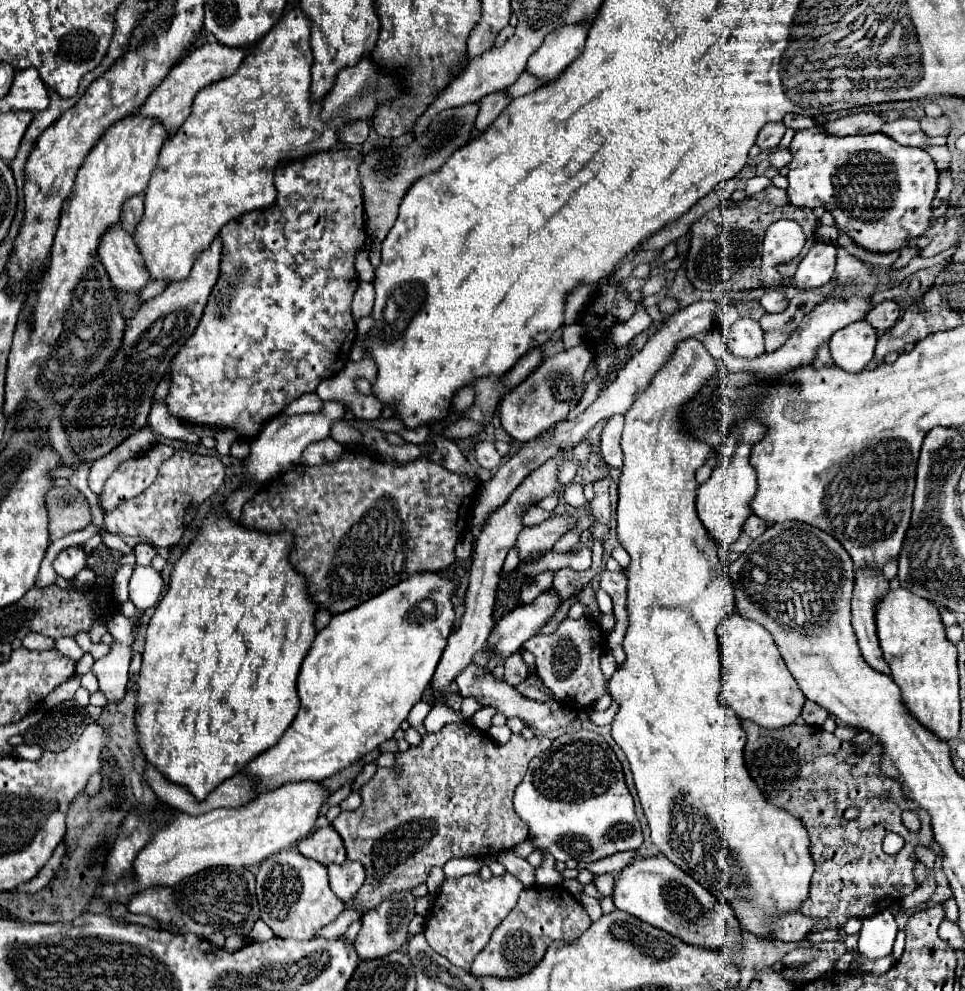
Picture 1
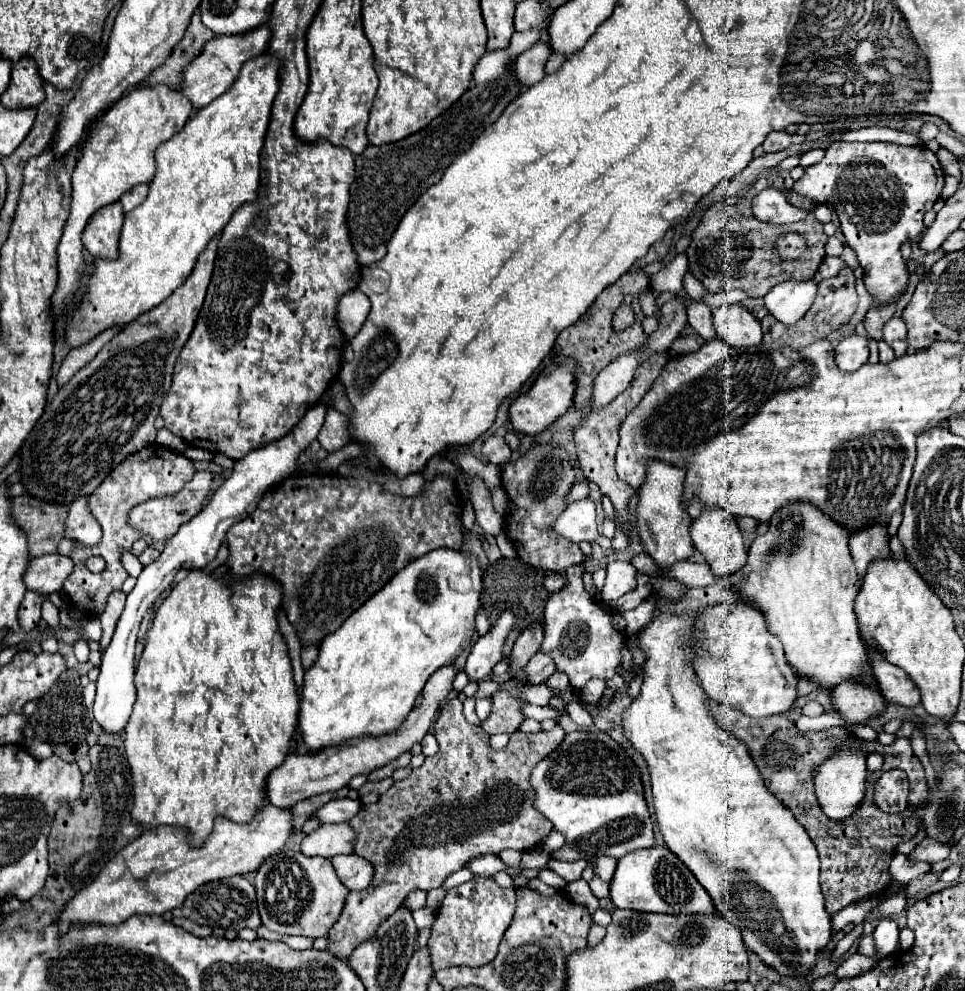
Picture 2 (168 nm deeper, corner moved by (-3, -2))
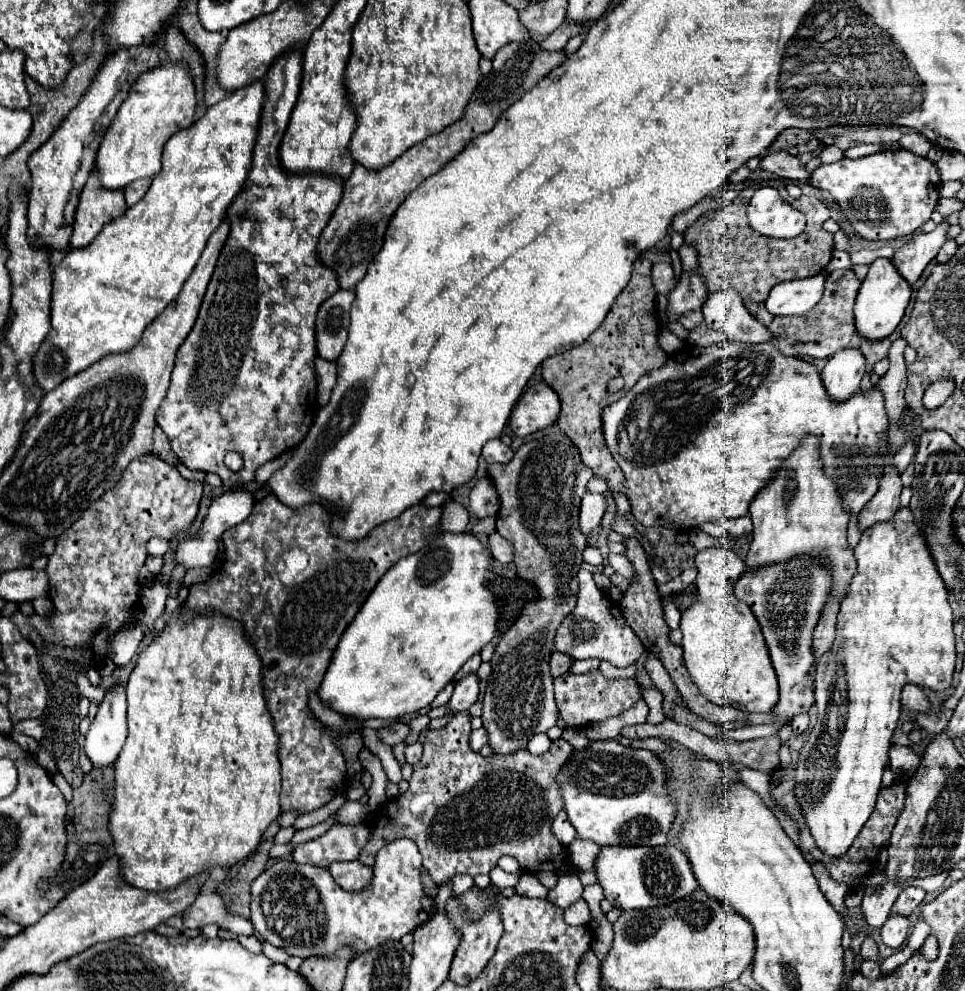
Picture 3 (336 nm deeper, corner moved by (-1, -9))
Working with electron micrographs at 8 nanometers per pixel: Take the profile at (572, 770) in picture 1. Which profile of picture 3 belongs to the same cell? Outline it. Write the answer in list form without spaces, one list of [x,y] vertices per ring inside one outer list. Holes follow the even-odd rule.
[[[614,740],[590,742],[582,750],[574,750],[564,768],[556,776],[564,810],[576,828],[578,840],[592,840],[598,846],[660,846],[666,844],[666,832],[674,820],[674,806],[668,802],[664,788],[664,770],[654,752],[622,746]]]

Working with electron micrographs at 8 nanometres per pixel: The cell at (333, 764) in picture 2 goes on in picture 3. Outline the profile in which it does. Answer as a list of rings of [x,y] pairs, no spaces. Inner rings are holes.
[[[394,722],[394,724],[378,730],[378,738],[388,746],[396,746],[400,742],[406,742],[408,734],[410,734],[410,726],[406,722]]]

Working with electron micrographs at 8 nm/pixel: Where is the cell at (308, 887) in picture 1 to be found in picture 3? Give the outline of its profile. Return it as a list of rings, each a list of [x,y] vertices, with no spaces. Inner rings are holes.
[[[400,838],[394,842],[388,842],[376,856],[374,862],[374,880],[372,884],[358,892],[346,892],[342,890],[328,868],[318,866],[304,866],[296,864],[292,858],[278,858],[268,864],[268,868],[252,882],[252,902],[250,902],[250,920],[256,928],[256,932],[268,940],[270,944],[284,948],[290,956],[310,958],[310,956],[326,956],[342,948],[344,944],[350,944],[356,954],[362,954],[378,944],[382,944],[388,938],[400,940],[404,934],[416,930],[420,924],[428,922],[434,914],[434,902],[422,892],[420,882],[420,868],[422,868],[422,856],[416,848],[416,844],[408,838]]]

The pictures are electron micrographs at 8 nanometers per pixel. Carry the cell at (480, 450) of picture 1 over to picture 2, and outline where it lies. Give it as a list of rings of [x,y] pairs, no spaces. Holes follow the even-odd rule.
[[[492,435],[492,437],[488,437],[488,439],[484,441],[484,445],[482,445],[482,455],[484,455],[490,463],[494,463],[494,465],[504,465],[504,463],[510,459],[512,451],[510,451],[508,443],[506,443],[502,437]]]

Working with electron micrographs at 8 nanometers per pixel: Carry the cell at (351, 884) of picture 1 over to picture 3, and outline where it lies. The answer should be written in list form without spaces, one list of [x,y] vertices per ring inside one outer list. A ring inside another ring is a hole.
[[[360,860],[354,862],[334,862],[330,868],[330,874],[334,876],[336,884],[340,884],[348,892],[362,892],[370,886],[374,878],[374,870]]]

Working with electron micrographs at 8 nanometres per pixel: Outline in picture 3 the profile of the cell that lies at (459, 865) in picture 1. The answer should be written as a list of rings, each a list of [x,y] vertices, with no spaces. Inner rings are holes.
[[[500,866],[492,868],[492,872],[490,872],[488,876],[490,876],[492,884],[498,886],[500,890],[502,890],[502,888],[508,888],[508,886],[516,888],[516,884],[520,882],[520,874],[508,874],[508,872],[504,872]]]

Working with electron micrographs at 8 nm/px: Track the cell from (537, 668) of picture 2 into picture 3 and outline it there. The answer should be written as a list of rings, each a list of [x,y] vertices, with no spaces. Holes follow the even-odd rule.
[[[552,652],[552,656],[550,656],[550,676],[558,678],[558,676],[566,674],[570,664],[572,664],[570,656],[566,656],[562,652]]]

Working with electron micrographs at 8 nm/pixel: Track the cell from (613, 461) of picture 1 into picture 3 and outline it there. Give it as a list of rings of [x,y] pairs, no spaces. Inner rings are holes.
[[[720,342],[720,344],[714,344],[714,346],[708,346],[708,348],[698,348],[698,346],[686,346],[682,348],[680,352],[672,354],[668,358],[668,362],[658,368],[658,370],[652,370],[648,372],[648,376],[642,376],[638,380],[638,384],[628,392],[624,394],[616,404],[604,408],[602,412],[602,424],[604,424],[604,442],[608,444],[614,460],[618,462],[618,466],[622,468],[624,476],[626,476],[626,488],[628,488],[628,500],[632,504],[632,514],[636,516],[638,522],[642,522],[644,526],[664,526],[664,528],[674,528],[676,532],[680,530],[690,530],[690,528],[698,528],[700,524],[704,522],[718,522],[718,520],[726,520],[726,518],[740,518],[740,516],[746,516],[748,514],[748,508],[750,508],[750,502],[756,498],[756,492],[760,492],[760,488],[764,488],[764,484],[768,484],[772,480],[772,476],[776,476],[776,472],[780,470],[780,464],[782,460],[786,460],[798,446],[800,446],[800,440],[802,438],[808,438],[808,436],[814,436],[820,440],[820,462],[822,462],[822,468],[824,468],[824,474],[834,480],[836,484],[836,490],[838,490],[838,496],[842,498],[842,508],[854,516],[854,514],[860,514],[860,510],[868,504],[868,500],[872,500],[872,496],[876,494],[876,488],[878,488],[878,480],[880,476],[884,476],[884,468],[890,464],[894,464],[894,468],[898,472],[904,472],[908,468],[908,464],[914,460],[914,454],[916,454],[916,430],[914,430],[914,420],[916,420],[916,414],[912,412],[910,406],[904,408],[904,414],[900,418],[902,422],[902,428],[904,428],[904,436],[906,436],[906,442],[904,446],[900,446],[900,450],[892,452],[890,450],[890,444],[888,444],[888,428],[892,426],[892,420],[888,418],[888,412],[884,408],[884,394],[878,386],[872,386],[868,390],[858,390],[856,396],[850,396],[846,402],[842,404],[834,404],[832,398],[828,396],[822,380],[820,380],[820,372],[814,364],[802,360],[802,358],[796,358],[796,356],[788,356],[784,358],[772,344],[736,344],[736,342]],[[654,394],[654,398],[660,398],[656,400],[658,402],[658,410],[652,412],[652,426],[648,430],[642,430],[638,432],[638,438],[636,442],[628,442],[628,438],[624,438],[624,422],[628,418],[628,410],[632,408],[632,404],[642,398],[642,396],[650,396]]]

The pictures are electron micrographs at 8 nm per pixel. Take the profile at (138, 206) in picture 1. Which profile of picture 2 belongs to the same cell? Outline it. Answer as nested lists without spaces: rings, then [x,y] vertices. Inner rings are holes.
[[[142,183],[142,185],[136,185],[132,187],[130,191],[126,191],[122,197],[120,197],[120,203],[124,207],[124,211],[132,211],[134,207],[138,207],[144,199],[146,199],[146,193],[148,193],[148,183]]]

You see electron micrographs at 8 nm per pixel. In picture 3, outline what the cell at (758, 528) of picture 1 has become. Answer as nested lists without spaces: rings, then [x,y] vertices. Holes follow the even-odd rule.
[[[750,516],[734,518],[734,520],[724,520],[720,524],[724,526],[724,530],[730,536],[744,536],[744,534],[750,534],[752,532],[752,520],[750,520]]]

